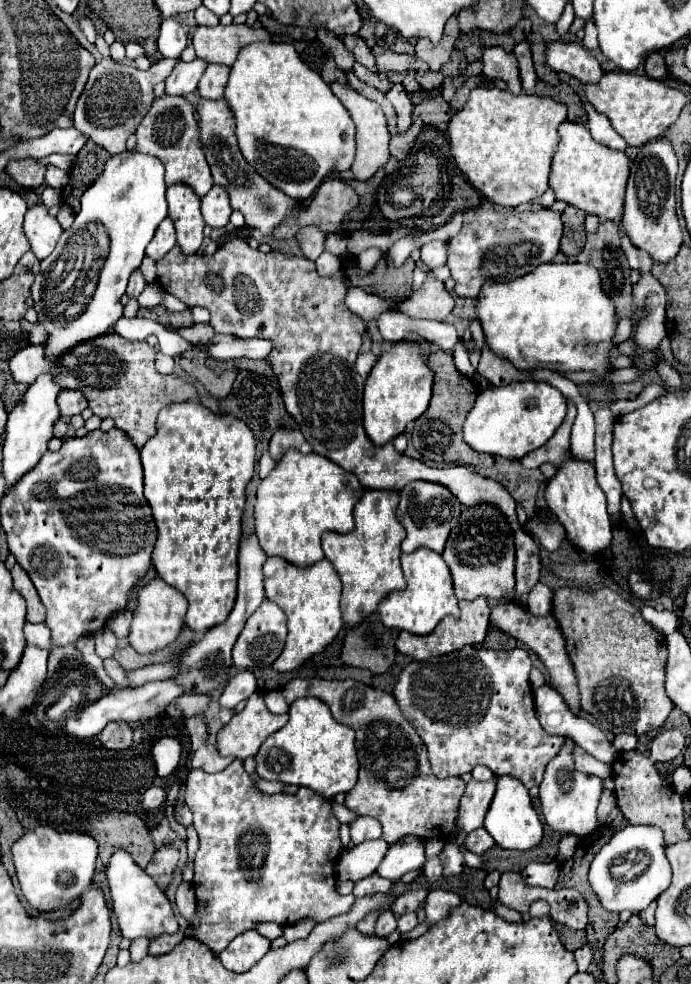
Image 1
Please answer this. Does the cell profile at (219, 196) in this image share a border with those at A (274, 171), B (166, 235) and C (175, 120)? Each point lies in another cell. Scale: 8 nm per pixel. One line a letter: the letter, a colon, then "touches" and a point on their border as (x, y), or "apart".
A: apart
B: apart
C: touches (208, 191)

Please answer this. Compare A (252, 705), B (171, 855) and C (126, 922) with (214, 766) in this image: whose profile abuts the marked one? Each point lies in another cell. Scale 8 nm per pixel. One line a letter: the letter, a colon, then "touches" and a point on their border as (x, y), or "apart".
A: touches (221, 754)
B: apart
C: apart

